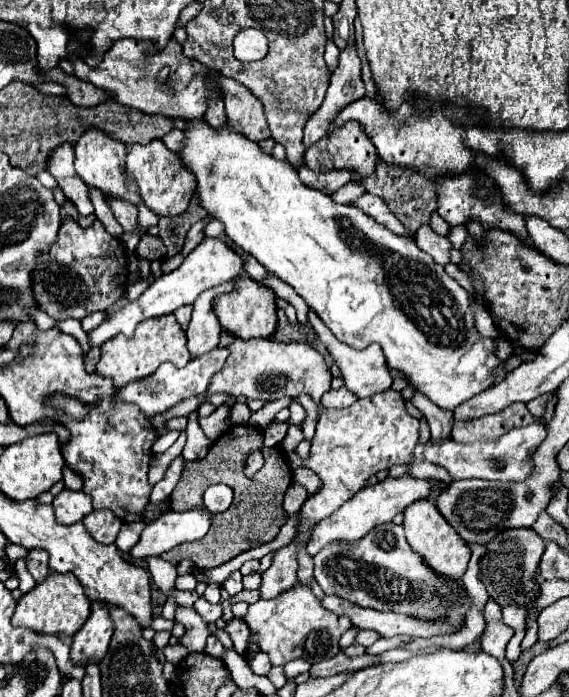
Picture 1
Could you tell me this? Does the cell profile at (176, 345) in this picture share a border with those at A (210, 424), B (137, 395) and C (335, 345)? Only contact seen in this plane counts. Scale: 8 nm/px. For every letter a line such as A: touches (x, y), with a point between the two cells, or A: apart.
A: apart
B: touches (155, 370)
C: apart

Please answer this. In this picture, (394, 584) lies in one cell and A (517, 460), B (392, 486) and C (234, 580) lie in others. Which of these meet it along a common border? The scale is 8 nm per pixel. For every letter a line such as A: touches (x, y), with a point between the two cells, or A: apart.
A: apart
B: touches (354, 540)
C: apart

